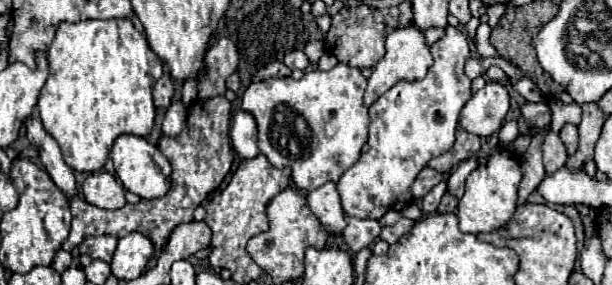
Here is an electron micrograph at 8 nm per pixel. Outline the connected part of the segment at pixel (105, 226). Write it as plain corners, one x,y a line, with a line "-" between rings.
216,96
212,100
200,100
190,104
188,108
188,122
180,136
168,138
162,136
158,142
158,150
170,160
172,164
172,184
168,194
156,200
140,200
138,204
126,204
118,210
104,210
98,206
88,204
84,198
72,198
70,200
70,212
72,212
72,230
66,242
62,244
64,250
72,250
82,240
90,236
102,236
110,234
116,238
122,238
130,232
146,234
154,242
154,256
150,258
146,269
152,269
162,252
162,246
166,244
166,238
170,236
172,228
182,222
190,222
194,218
194,208
202,204
202,200
214,192
220,182
226,178
226,174
232,168
232,146
228,138
230,130
230,102
224,96

